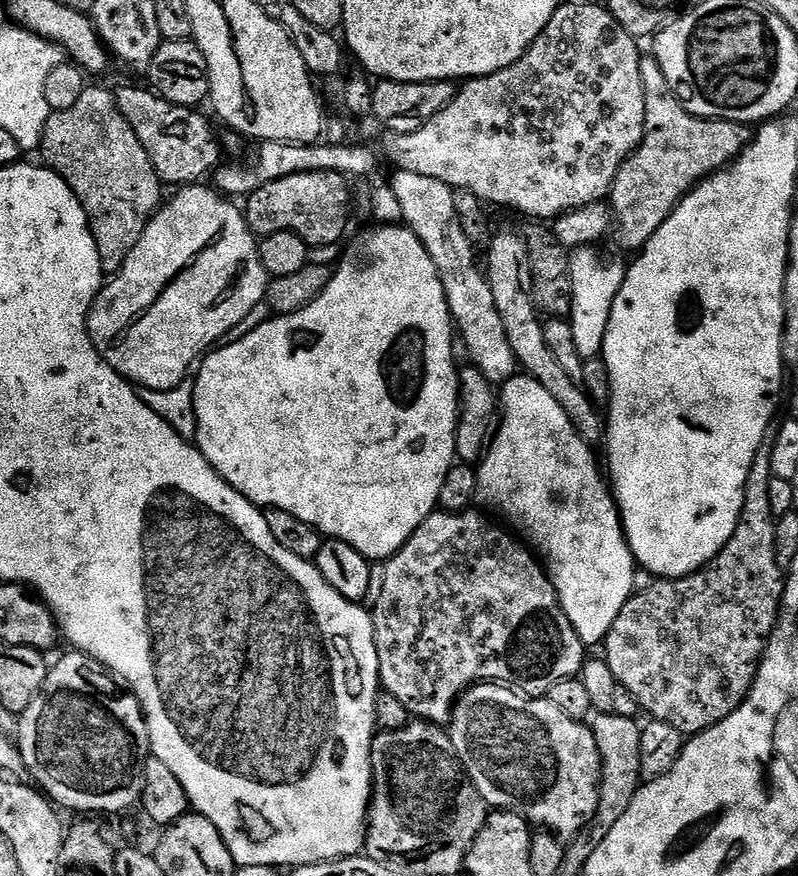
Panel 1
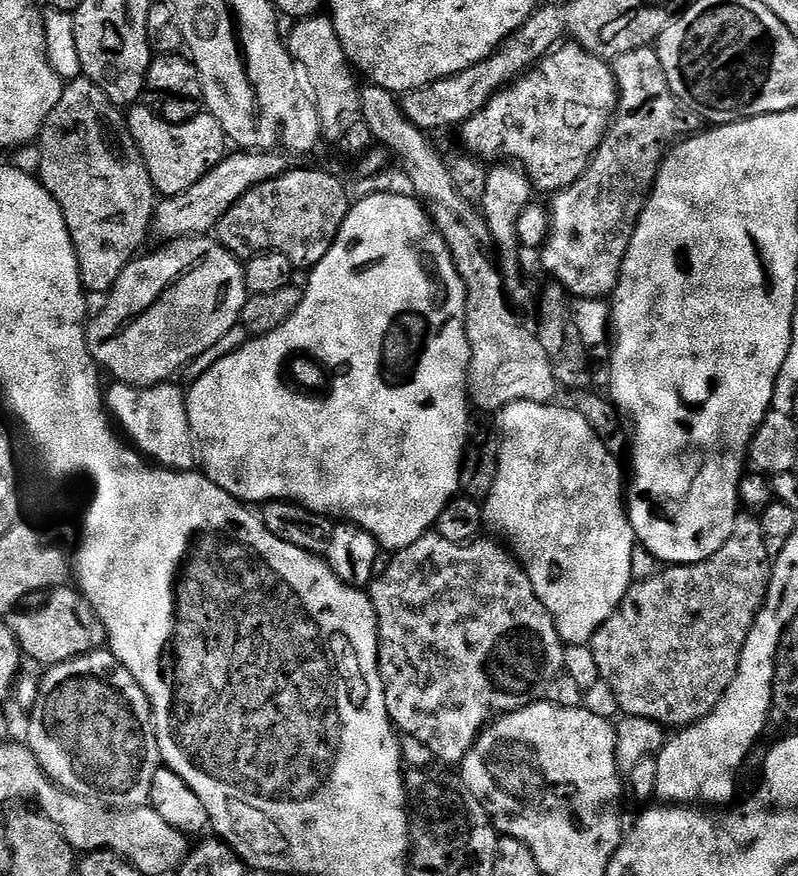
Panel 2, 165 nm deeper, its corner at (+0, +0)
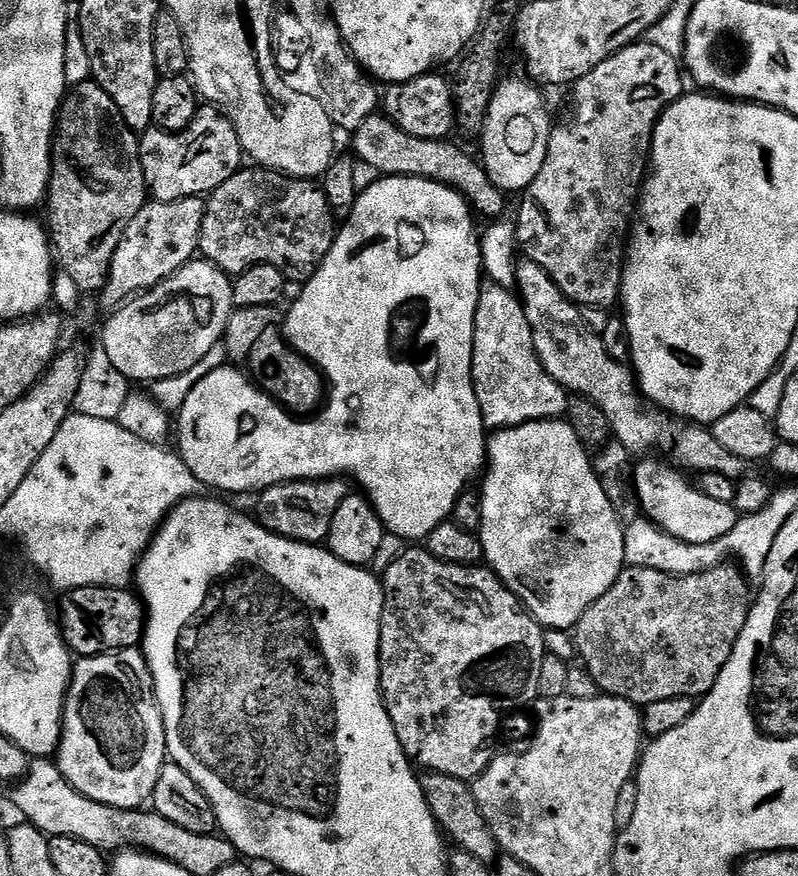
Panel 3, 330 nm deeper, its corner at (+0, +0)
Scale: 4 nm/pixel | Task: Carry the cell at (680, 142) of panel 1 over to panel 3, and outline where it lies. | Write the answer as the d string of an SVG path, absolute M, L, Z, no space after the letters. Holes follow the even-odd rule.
M647 42L627 44L622 50L618 50L610 58L606 58L606 62L598 62L598 66L594 66L594 70L590 70L590 74L586 74L582 79L577 80L571 89L571 92L573 91L572 100L576 103L576 109L572 112L572 124L557 123L553 127L548 149L546 150L546 162L542 162L542 170L538 170L538 178L534 178L534 182L530 182L530 186L525 188L519 197L519 200L521 199L520 213L515 213L514 216L516 221L516 243L519 251L527 259L538 262L538 266L542 266L542 270L546 270L546 274L550 274L550 278L558 286L558 290L562 290L562 294L566 294L566 298L573 300L580 308L608 310L611 309L612 303L615 305L620 299L620 283L624 280L626 245L630 239L630 229L638 211L638 197L644 187L650 167L654 130L656 124L660 121L660 115L675 100L679 100L681 96L685 95L684 80L686 84L686 76L682 71L681 61L677 57L666 54L666 50L661 50L660 47Z

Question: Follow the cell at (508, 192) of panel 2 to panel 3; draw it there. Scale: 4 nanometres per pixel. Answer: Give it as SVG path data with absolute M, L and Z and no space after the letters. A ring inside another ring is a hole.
M501 79L496 91L492 93L492 101L486 114L484 131L479 133L482 163L488 177L505 194L523 193L525 188L538 178L538 170L542 170L542 162L546 162L546 150L550 142L550 134L554 120L548 117L548 108L544 105L544 96L533 81Z

